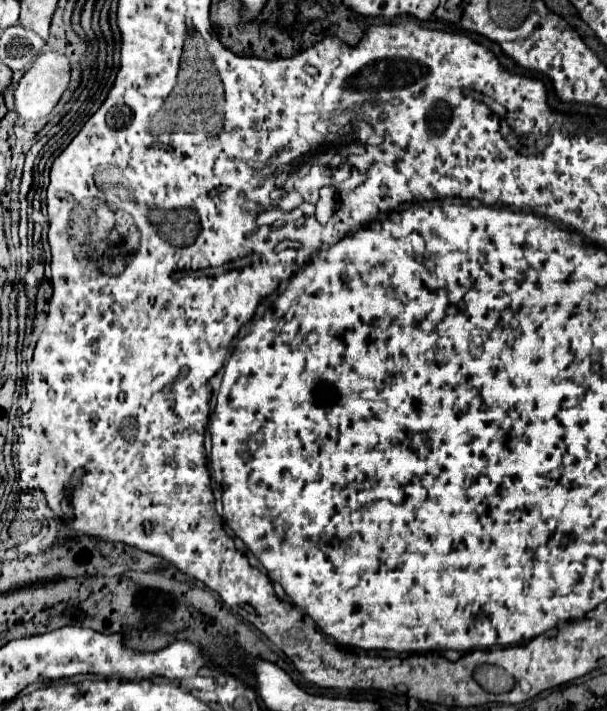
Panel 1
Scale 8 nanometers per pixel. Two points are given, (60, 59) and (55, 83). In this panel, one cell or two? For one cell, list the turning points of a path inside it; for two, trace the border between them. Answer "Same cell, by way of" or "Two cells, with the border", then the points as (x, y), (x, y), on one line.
Same cell, by way of (58, 71)

